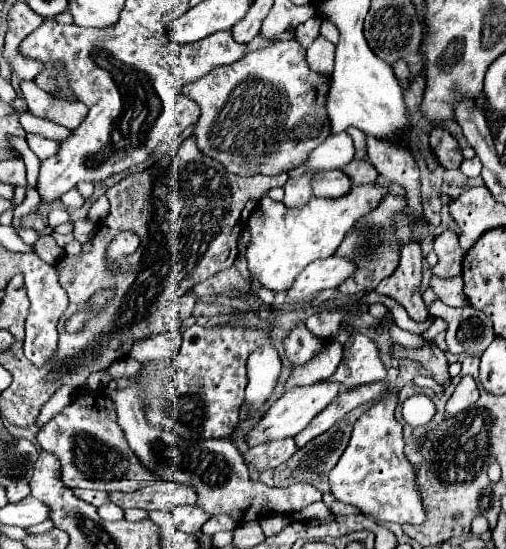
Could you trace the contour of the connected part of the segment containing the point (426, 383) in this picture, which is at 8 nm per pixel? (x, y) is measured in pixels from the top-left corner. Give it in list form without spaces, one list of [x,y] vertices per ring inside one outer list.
[[[418,376],[416,380],[414,380],[422,390],[430,390],[435,392],[435,394],[439,394],[444,391],[444,387],[436,383],[433,378],[428,376]]]

